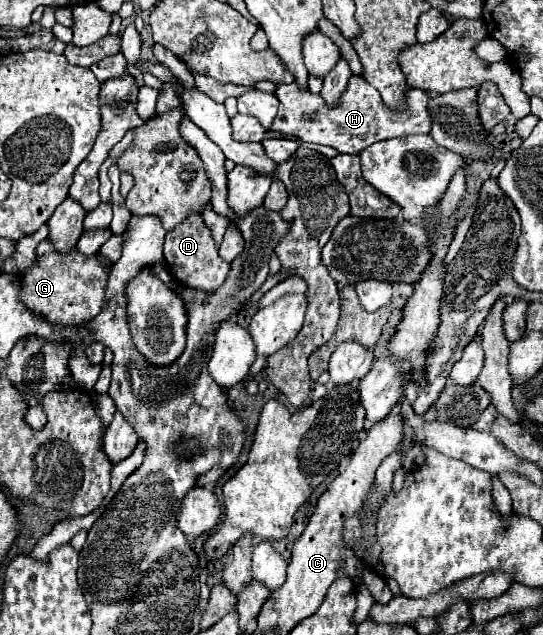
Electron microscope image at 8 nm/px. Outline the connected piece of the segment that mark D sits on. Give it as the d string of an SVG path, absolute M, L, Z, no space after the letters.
M190 214L182 224L178 224L166 234L164 258L170 270L180 268L180 284L190 288L200 288L204 292L214 292L230 272L230 264L218 256L212 232L206 228L204 220L196 214Z

